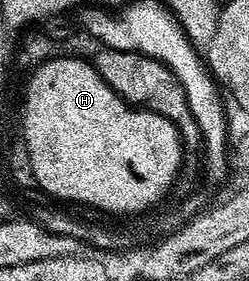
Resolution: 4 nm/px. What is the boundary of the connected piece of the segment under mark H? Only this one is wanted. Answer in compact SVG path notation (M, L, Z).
M59 57L49 59L33 72L34 75L30 81L25 84L24 89L30 92L29 107L25 113L26 130L23 131L22 139L27 149L27 155L30 158L32 173L34 174L37 186L48 194L55 195L58 199L67 199L70 203L83 203L86 207L95 207L98 211L107 211L105 213L110 217L133 217L139 213L148 212L157 204L157 199L167 190L173 188L175 179L178 178L178 169L182 166L182 139L178 135L178 130L162 115L157 115L151 111L144 111L130 104L118 96L111 87L96 73L96 69L91 63L87 63L81 57Z

